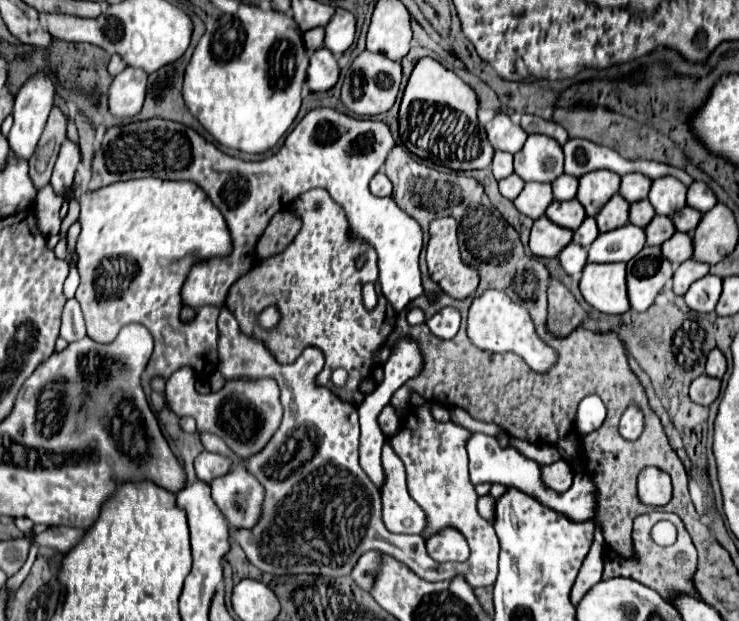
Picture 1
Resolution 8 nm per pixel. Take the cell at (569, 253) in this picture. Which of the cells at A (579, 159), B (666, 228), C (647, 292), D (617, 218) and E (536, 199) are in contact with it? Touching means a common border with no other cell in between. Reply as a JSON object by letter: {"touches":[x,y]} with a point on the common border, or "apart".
{"A":"apart","B":"apart","C":"apart","D":"apart","E":"apart"}

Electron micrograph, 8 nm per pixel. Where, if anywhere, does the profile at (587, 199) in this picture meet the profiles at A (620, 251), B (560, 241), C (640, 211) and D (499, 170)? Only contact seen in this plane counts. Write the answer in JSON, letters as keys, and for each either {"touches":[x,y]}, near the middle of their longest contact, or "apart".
{"A":"apart","B":"apart","C":"apart","D":"apart"}

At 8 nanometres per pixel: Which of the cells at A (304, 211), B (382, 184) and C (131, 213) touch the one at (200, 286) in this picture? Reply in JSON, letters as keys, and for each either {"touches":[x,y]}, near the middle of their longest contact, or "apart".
{"A":{"touches":[347,223]},"B":{"touches":[371,191]},"C":{"touches":[210,201]}}

